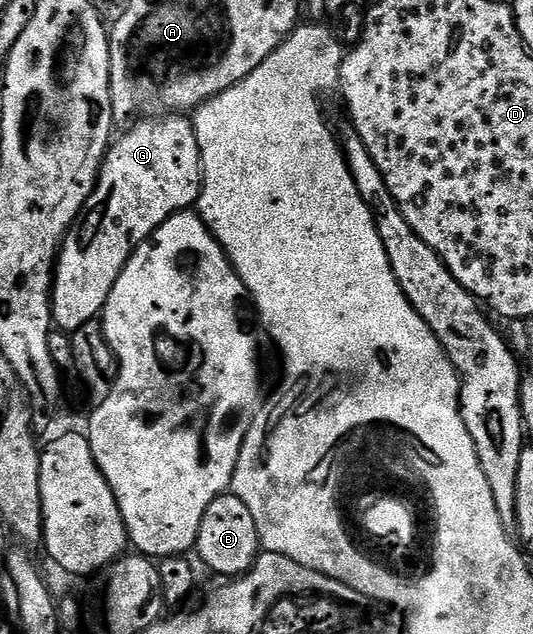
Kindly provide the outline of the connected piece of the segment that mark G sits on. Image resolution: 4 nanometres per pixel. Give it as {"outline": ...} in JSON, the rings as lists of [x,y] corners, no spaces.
{"outline":[[[180,113],[144,117],[133,122],[128,129],[120,140],[117,138],[109,146],[104,164],[100,166],[96,188],[84,202],[79,219],[60,243],[60,254],[56,256],[56,269],[52,276],[52,321],[65,333],[77,331],[82,325],[93,322],[103,312],[122,269],[138,245],[145,243],[154,229],[158,229],[158,225],[166,222],[171,215],[189,210],[200,198],[200,150],[191,118]]]}

